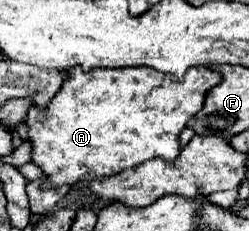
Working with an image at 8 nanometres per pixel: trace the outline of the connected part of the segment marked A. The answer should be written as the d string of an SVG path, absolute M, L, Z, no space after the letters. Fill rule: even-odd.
M145 66L95 68L91 71L81 71L81 67L69 69L69 79L61 85L59 93L45 107L33 105L25 117L25 125L29 127L29 141L33 147L31 161L43 169L47 179L43 189L111 177L121 173L125 167L135 167L155 157L173 161L179 155L179 133L185 129L185 123L191 119L191 115L203 107L207 91L219 81L219 75L207 67L189 69L183 81L171 77L171 73L159 73Z

